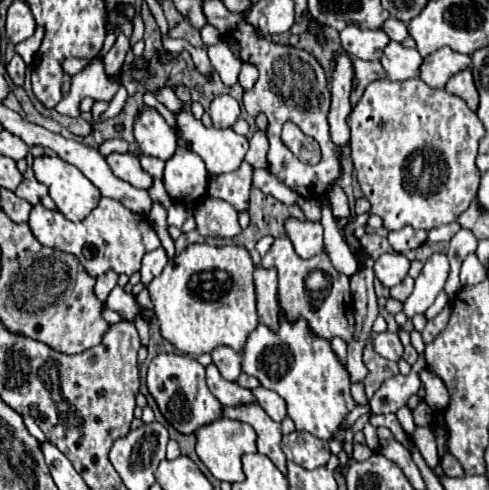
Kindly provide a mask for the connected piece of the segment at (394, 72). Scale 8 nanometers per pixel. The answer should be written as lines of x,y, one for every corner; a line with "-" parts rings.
391,41
381,55
381,65
391,81
405,81
419,75
421,55
417,49
407,49
401,43

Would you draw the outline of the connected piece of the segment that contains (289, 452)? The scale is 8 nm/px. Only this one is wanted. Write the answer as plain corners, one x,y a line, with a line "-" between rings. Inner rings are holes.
293,431
289,435
283,435
281,449
289,461
305,469
317,469
325,465
331,457
329,443
313,437
307,431

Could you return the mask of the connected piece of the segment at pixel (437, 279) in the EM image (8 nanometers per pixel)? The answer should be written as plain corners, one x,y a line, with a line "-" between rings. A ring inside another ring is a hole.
443,253
431,255
427,259
423,271
415,279
413,293
403,303
403,313
409,319
413,319
413,315
417,315
417,313
425,313
433,305
433,301
439,295
439,291
443,291
447,275
449,275
447,257

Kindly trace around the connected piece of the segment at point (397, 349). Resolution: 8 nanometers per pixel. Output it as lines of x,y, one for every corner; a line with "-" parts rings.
383,331
383,333
373,335
373,347
381,357
385,357
389,361
399,361
403,357
403,345
401,345
397,333

